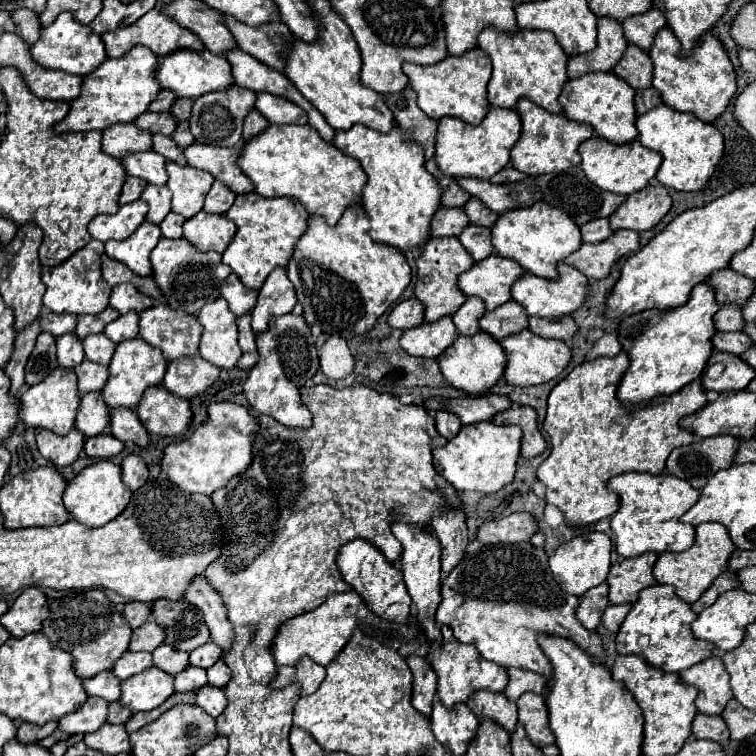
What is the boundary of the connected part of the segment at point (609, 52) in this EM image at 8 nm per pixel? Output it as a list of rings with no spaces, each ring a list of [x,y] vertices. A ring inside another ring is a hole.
[[[600,16],[598,18],[598,42],[592,52],[568,58],[568,78],[578,78],[586,72],[608,72],[622,58],[628,42],[618,20]]]

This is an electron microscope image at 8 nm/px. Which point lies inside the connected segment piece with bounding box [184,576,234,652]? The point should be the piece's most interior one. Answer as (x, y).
(199, 592)

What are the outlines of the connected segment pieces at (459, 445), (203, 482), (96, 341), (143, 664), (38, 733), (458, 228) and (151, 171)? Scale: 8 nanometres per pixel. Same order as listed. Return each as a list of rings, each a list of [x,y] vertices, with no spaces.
[[[438,410],[434,420],[436,420],[436,430],[444,438],[452,438],[460,430],[460,434],[456,434],[452,440],[448,440],[446,446],[436,448],[432,452],[436,472],[442,478],[446,478],[458,492],[476,490],[482,494],[492,494],[514,478],[516,458],[520,454],[520,438],[522,438],[520,428],[496,426],[492,422],[478,422],[478,424],[462,426],[460,418],[446,410]]]
[[[214,402],[208,406],[208,420],[204,424],[196,426],[188,438],[164,448],[162,470],[172,484],[178,484],[180,490],[210,496],[214,490],[226,486],[232,476],[250,466],[256,428],[256,418],[252,418],[244,406],[234,402]]]
[[[102,332],[100,334],[92,334],[92,336],[86,336],[82,340],[82,344],[84,344],[84,354],[86,354],[88,360],[98,362],[102,366],[108,366],[110,364],[110,358],[114,354],[116,344],[112,340],[108,340]]]
[[[124,652],[124,656],[120,656],[120,660],[116,660],[116,664],[112,666],[112,672],[116,678],[126,680],[150,666],[152,666],[150,652]]]
[[[22,722],[18,726],[18,740],[22,744],[36,744],[40,742],[42,738],[50,736],[54,730],[56,730],[58,722],[48,722],[44,726],[36,726],[36,724],[28,724],[28,722]]]
[[[442,206],[430,224],[430,236],[458,236],[468,226],[468,216],[462,208]]]
[[[132,152],[122,156],[120,162],[130,176],[138,176],[150,184],[166,184],[166,160],[158,152]]]

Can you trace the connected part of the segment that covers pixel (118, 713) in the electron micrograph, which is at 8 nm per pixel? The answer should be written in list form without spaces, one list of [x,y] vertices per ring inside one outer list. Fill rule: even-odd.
[[[112,702],[108,706],[108,718],[106,718],[106,722],[110,722],[110,724],[124,724],[124,722],[112,722],[112,720],[128,720],[130,716],[132,716],[130,710],[126,710],[124,706],[120,706],[118,702]]]

